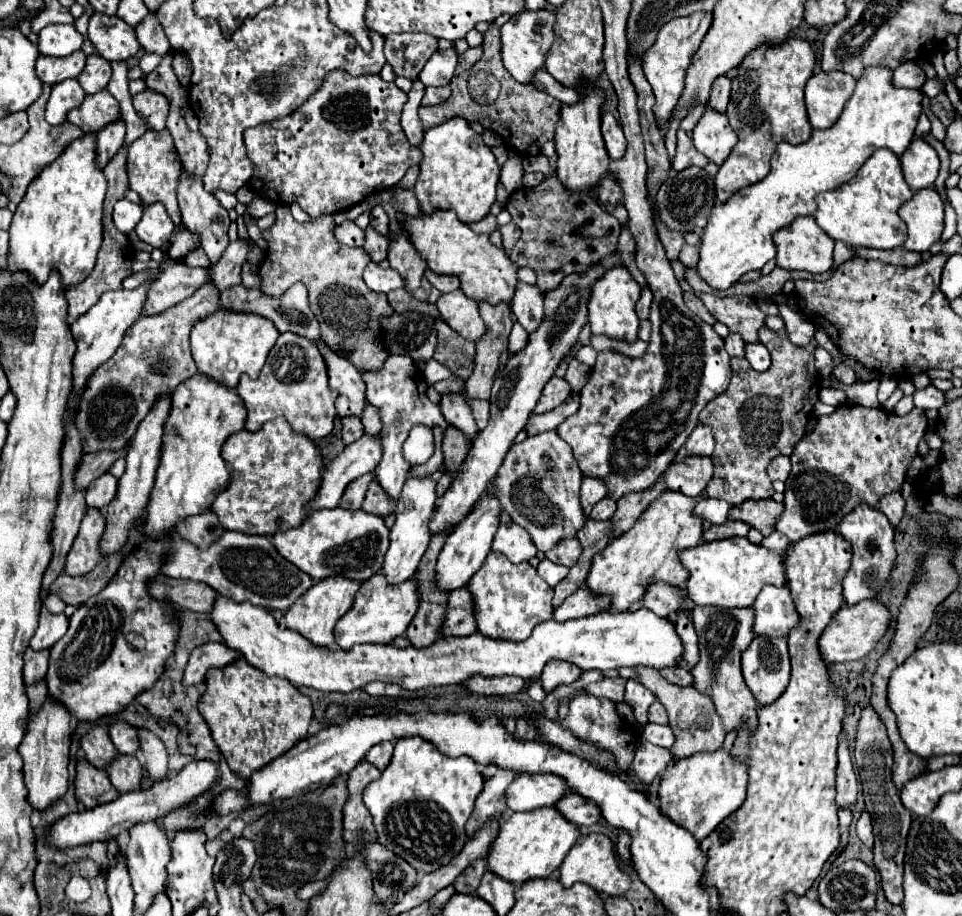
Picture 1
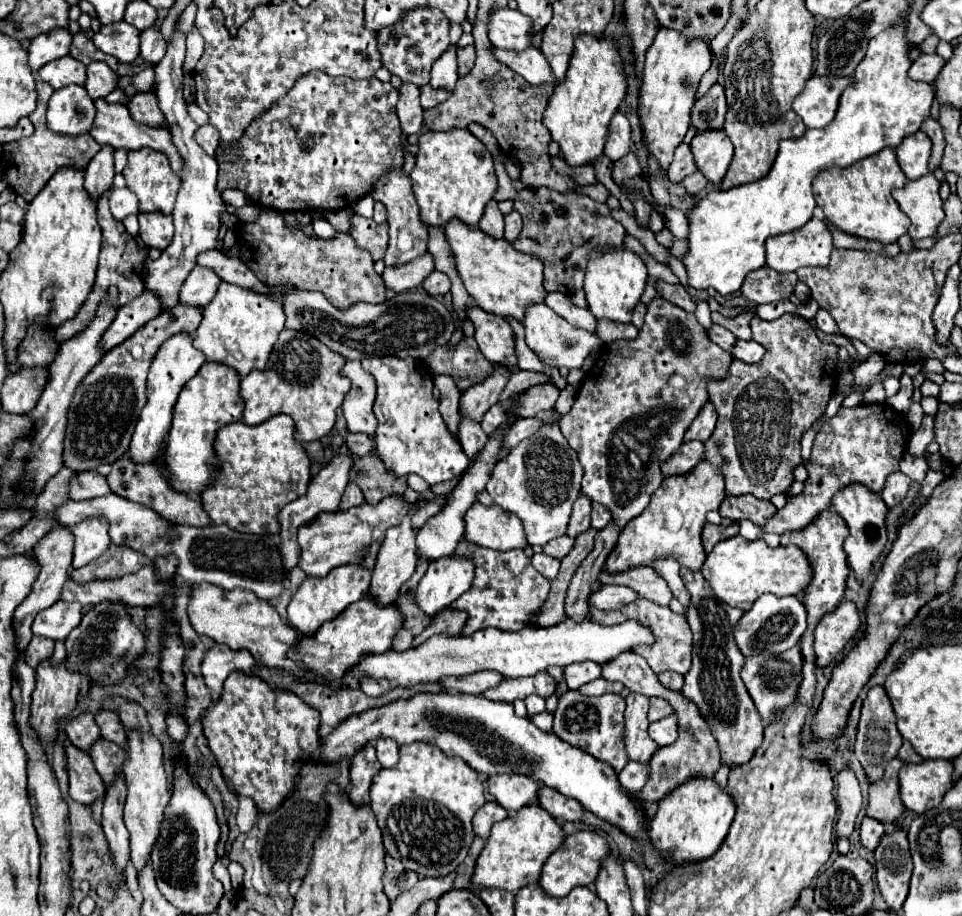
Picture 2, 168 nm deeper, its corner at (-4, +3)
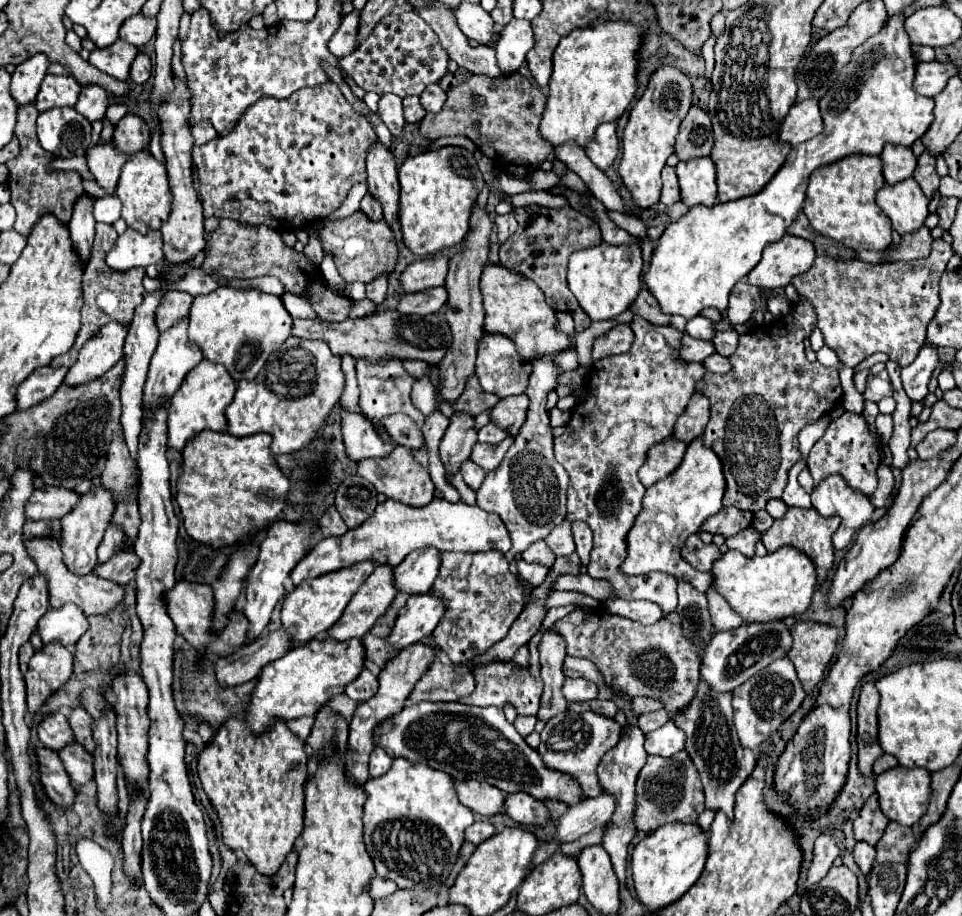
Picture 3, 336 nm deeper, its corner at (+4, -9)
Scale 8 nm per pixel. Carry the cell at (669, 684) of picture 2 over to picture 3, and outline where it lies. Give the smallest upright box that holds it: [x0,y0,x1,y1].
[632,697,664,715]

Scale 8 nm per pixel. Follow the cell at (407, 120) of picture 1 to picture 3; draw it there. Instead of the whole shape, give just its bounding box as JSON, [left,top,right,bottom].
[378,93,406,137]

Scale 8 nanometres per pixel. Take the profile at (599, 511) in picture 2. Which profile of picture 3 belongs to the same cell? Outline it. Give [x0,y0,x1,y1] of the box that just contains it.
[572,521,592,567]

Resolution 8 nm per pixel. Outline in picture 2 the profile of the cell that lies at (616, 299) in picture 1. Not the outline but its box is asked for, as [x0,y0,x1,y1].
[584,247,646,323]

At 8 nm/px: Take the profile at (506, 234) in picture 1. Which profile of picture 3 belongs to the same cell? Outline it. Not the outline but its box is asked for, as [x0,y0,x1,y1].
[494,213,518,243]

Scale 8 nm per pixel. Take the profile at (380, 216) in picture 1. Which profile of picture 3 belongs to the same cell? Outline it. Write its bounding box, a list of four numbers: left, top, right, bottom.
[360,193,382,221]

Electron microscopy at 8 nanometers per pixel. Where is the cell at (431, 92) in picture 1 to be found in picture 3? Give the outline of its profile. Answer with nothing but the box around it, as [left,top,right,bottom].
[404,97,424,123]

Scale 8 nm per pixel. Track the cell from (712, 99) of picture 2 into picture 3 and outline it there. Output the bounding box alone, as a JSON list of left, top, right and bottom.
[676,105,712,159]

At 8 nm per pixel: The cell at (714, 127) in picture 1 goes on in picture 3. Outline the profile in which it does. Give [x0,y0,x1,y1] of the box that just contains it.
[676,157,716,207]

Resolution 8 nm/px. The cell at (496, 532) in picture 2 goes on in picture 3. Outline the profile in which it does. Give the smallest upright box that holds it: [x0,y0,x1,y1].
[290,499,510,585]

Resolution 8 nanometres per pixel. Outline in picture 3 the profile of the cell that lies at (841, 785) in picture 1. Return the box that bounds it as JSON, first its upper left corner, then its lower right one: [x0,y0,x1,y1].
[806,837,840,887]

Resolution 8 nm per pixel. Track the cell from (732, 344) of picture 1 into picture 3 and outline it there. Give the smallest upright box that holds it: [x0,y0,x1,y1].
[680,333,716,361]

